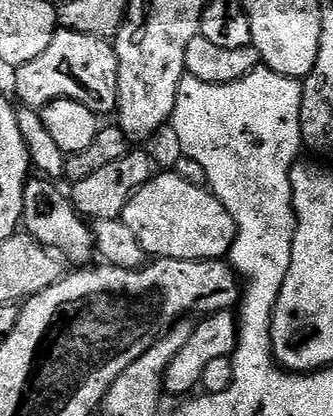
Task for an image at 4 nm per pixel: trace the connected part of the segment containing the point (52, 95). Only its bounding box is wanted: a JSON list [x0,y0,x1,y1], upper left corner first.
[16,30,118,116]

